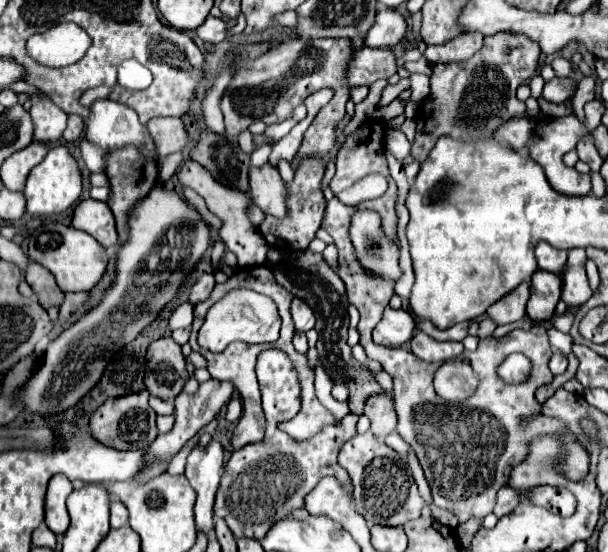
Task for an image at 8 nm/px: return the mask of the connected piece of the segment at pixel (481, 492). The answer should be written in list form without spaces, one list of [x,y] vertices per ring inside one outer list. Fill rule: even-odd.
[[[364,120],[356,132],[352,132],[346,142],[340,146],[338,150],[338,156],[336,156],[336,174],[330,182],[330,190],[334,192],[334,198],[328,202],[326,206],[326,216],[324,216],[324,222],[322,226],[328,230],[328,234],[334,238],[334,244],[338,246],[338,276],[344,280],[346,284],[346,296],[348,296],[348,302],[354,304],[358,310],[360,310],[360,322],[358,322],[358,332],[360,332],[360,344],[364,346],[366,354],[370,360],[378,360],[384,370],[394,378],[394,404],[396,404],[396,414],[398,414],[398,432],[404,440],[408,440],[408,444],[412,446],[412,450],[416,452],[420,464],[422,464],[422,470],[426,474],[426,480],[432,488],[432,498],[434,498],[434,504],[440,506],[440,508],[448,508],[452,510],[460,522],[466,522],[470,518],[478,518],[482,520],[486,514],[490,514],[494,510],[494,504],[496,504],[496,492],[506,486],[508,482],[508,476],[514,468],[514,464],[520,464],[520,460],[524,460],[524,456],[528,456],[528,444],[538,438],[538,436],[558,436],[560,442],[564,444],[562,448],[562,454],[560,454],[560,460],[562,464],[558,466],[560,472],[564,472],[564,476],[568,476],[568,480],[576,482],[576,480],[582,480],[586,474],[588,474],[588,466],[590,466],[590,458],[588,458],[588,450],[576,440],[576,436],[570,432],[570,428],[562,422],[562,420],[556,420],[548,416],[542,416],[540,414],[540,404],[534,400],[534,392],[538,386],[544,386],[548,382],[552,382],[554,374],[550,372],[548,368],[548,360],[552,356],[552,348],[548,344],[548,332],[544,326],[540,324],[534,324],[530,330],[512,330],[510,334],[502,336],[502,338],[484,338],[480,340],[478,348],[474,352],[464,352],[468,354],[468,358],[472,360],[472,368],[474,372],[478,374],[480,378],[480,384],[474,392],[474,396],[470,396],[468,400],[460,402],[460,404],[448,404],[444,402],[436,392],[434,392],[434,386],[432,386],[432,376],[438,368],[438,364],[432,364],[432,362],[424,362],[420,358],[416,358],[410,350],[406,348],[388,348],[388,346],[380,346],[372,340],[372,328],[378,324],[384,308],[388,306],[388,300],[392,298],[394,294],[394,282],[392,280],[384,280],[380,276],[372,276],[370,272],[364,272],[364,268],[360,268],[360,262],[356,260],[356,250],[352,248],[350,240],[348,240],[348,228],[350,228],[350,220],[352,220],[352,214],[358,212],[358,210],[374,210],[380,214],[382,218],[382,232],[398,242],[398,214],[396,214],[396,200],[398,200],[398,186],[396,182],[392,180],[390,172],[388,172],[388,162],[386,162],[386,152],[384,152],[384,136],[386,136],[386,124],[382,120]],[[372,172],[378,172],[378,174],[384,174],[386,180],[388,180],[388,190],[384,196],[372,200],[372,206],[370,202],[362,202],[358,206],[346,206],[338,200],[338,192],[350,188],[354,182],[362,180],[366,174],[372,174]],[[512,352],[523,353],[528,356],[532,364],[532,376],[526,384],[518,384],[518,386],[510,386],[510,384],[504,384],[498,374],[496,374],[496,368],[498,364]],[[524,412],[530,412],[530,430],[522,430],[520,428],[520,416]]]

